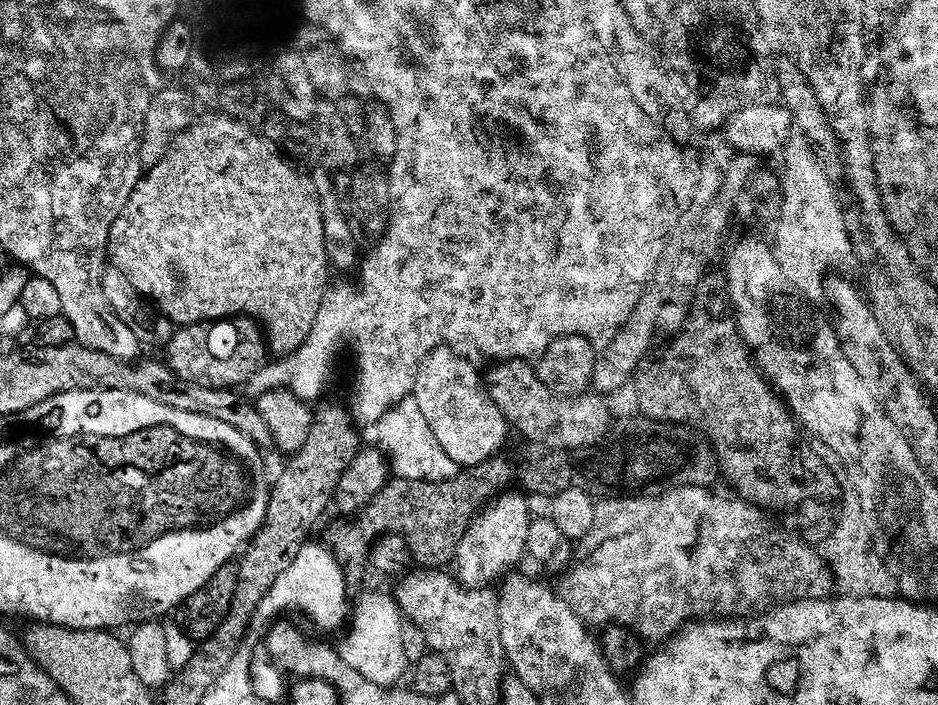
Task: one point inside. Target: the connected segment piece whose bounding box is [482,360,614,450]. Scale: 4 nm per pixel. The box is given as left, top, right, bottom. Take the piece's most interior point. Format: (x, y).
(543, 416)

